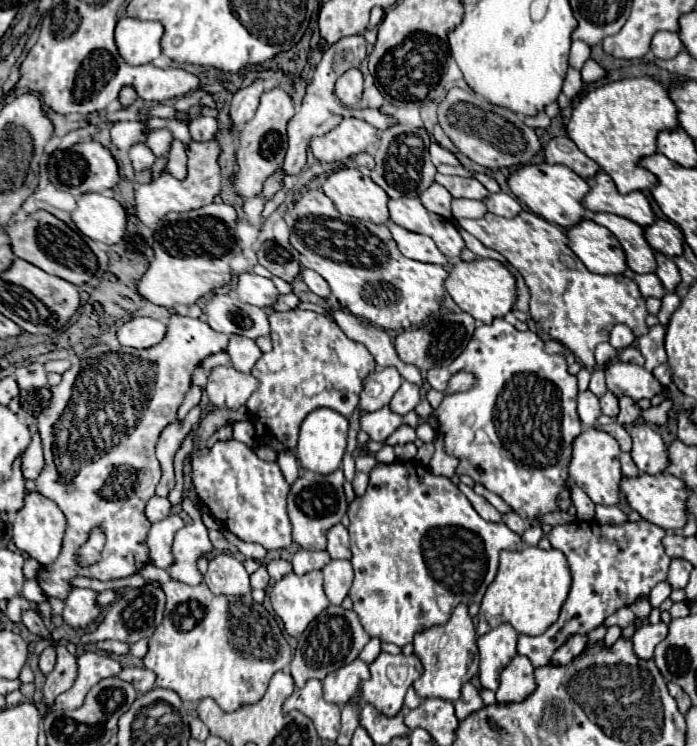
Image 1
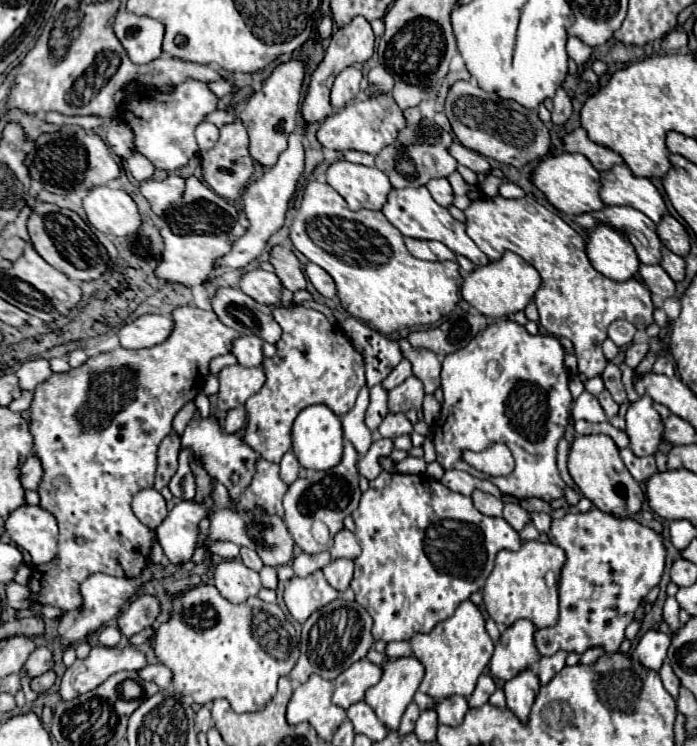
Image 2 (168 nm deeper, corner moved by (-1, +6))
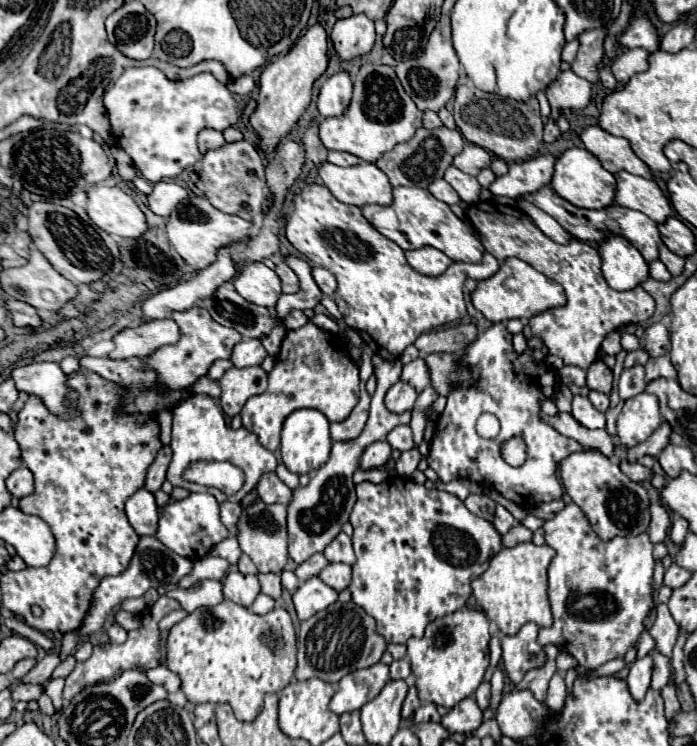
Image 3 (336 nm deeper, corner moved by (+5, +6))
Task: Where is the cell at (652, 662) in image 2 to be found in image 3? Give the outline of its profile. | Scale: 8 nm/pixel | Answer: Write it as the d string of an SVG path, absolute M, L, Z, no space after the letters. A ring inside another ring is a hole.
M646 654L644 658L636 658L630 664L630 672L628 672L628 686L630 686L630 694L634 696L634 700L642 700L646 690L650 688L650 674L652 674L652 656Z

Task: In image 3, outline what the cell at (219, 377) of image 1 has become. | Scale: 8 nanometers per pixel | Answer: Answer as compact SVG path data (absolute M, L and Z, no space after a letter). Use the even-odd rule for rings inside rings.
M260 366L248 368L230 368L218 380L222 388L220 406L224 414L234 416L242 410L246 400L254 394L262 394L266 390L266 372Z

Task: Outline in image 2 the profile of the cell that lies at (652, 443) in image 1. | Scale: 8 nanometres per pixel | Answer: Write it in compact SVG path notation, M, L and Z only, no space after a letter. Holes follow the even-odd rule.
M642 396L632 402L626 412L626 434L630 438L630 448L636 456L652 456L662 440L664 422L654 408L650 396Z

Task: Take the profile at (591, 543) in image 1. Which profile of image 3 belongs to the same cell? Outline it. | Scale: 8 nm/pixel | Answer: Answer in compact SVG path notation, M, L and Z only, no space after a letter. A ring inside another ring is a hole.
M572 502L544 524L544 532L546 544L556 550L556 556L548 568L548 596L552 604L554 624L550 628L540 628L540 646L556 644L560 650L566 650L570 656L574 656L580 668L588 670L600 668L612 658L622 658L626 650L638 642L638 636L644 630L642 622L654 604L650 586L654 574L654 544L650 542L650 536L644 532L640 536L616 536L604 542L596 536L596 532L592 532L588 518Z

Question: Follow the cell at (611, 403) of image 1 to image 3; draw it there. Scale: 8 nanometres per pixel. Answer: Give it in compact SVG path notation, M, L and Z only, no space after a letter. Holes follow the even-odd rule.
M590 392L588 394L588 400L594 404L594 408L598 408L600 412L606 412L608 410L608 406L610 406L610 400L608 400L608 396L606 394L602 394L602 392Z

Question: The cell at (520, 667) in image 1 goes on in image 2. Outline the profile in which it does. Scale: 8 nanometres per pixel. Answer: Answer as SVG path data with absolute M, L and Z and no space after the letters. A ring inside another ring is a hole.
M534 670L520 672L514 680L508 680L504 686L506 706L508 706L508 710L512 710L516 714L516 718L522 724L528 722L528 714L530 714L530 708L534 704L538 690L540 690L540 682L538 682L538 676Z

